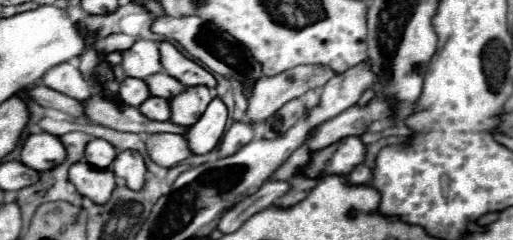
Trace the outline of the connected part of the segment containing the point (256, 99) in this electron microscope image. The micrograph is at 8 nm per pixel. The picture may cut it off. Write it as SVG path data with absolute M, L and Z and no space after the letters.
M309 64L309 66L297 66L289 72L281 72L277 76L259 78L249 98L249 108L247 108L249 122L257 124L261 120L267 120L283 104L303 96L309 90L325 86L327 80L333 76L335 72L329 66Z

